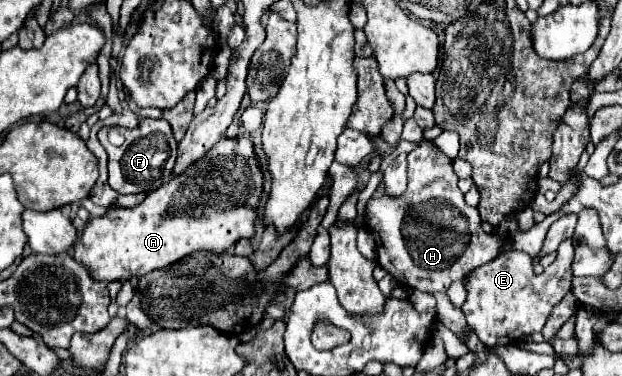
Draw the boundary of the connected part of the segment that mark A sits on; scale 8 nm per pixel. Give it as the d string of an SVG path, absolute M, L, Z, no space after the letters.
M251 137L221 139L183 175L151 191L141 205L89 219L73 245L73 259L83 263L93 281L111 283L165 269L195 251L223 253L239 239L253 237L261 191L263 173L257 165Z

